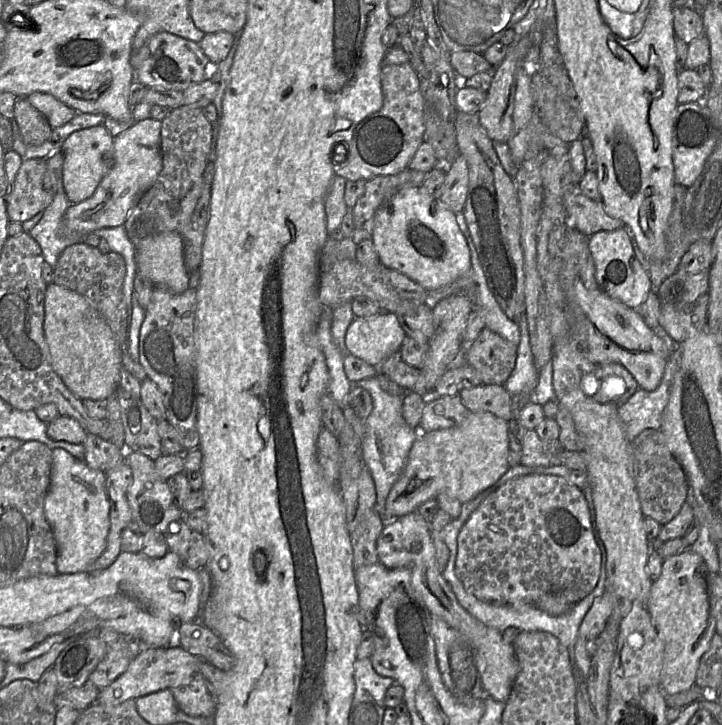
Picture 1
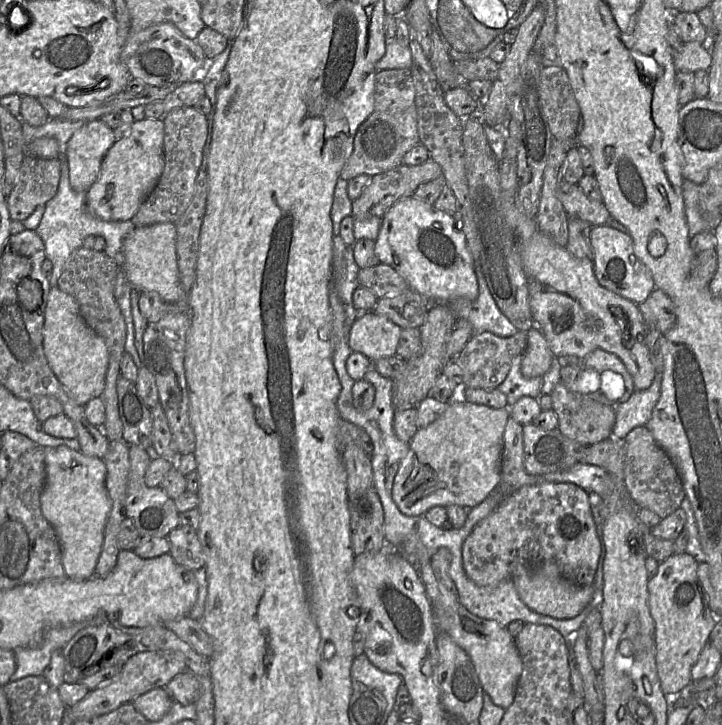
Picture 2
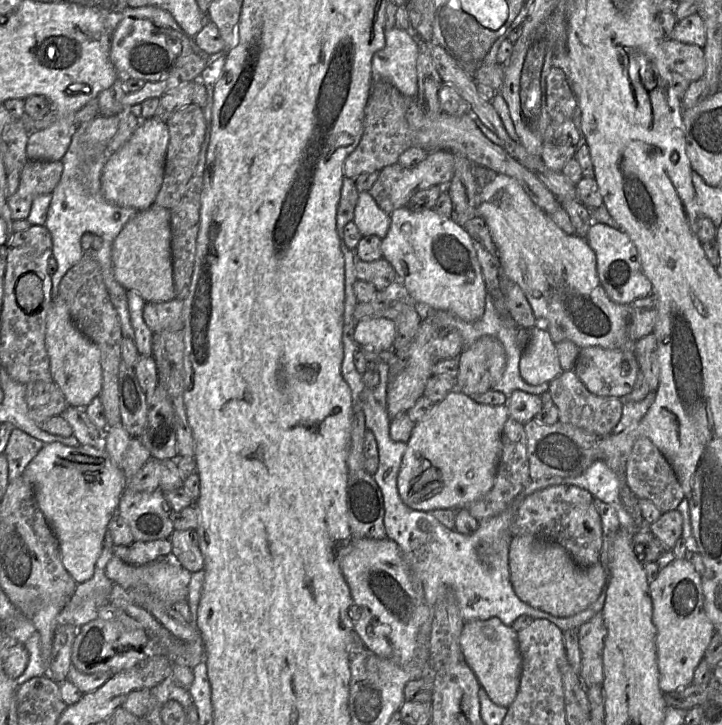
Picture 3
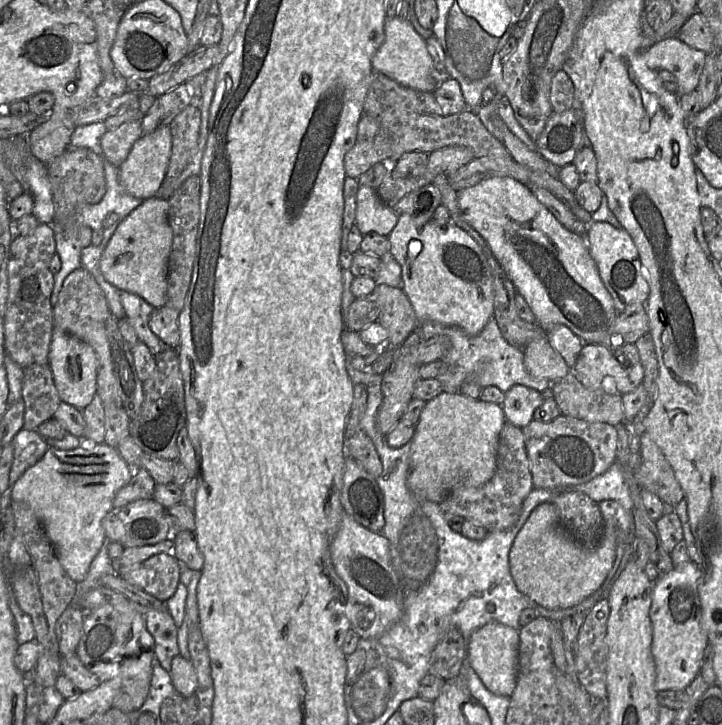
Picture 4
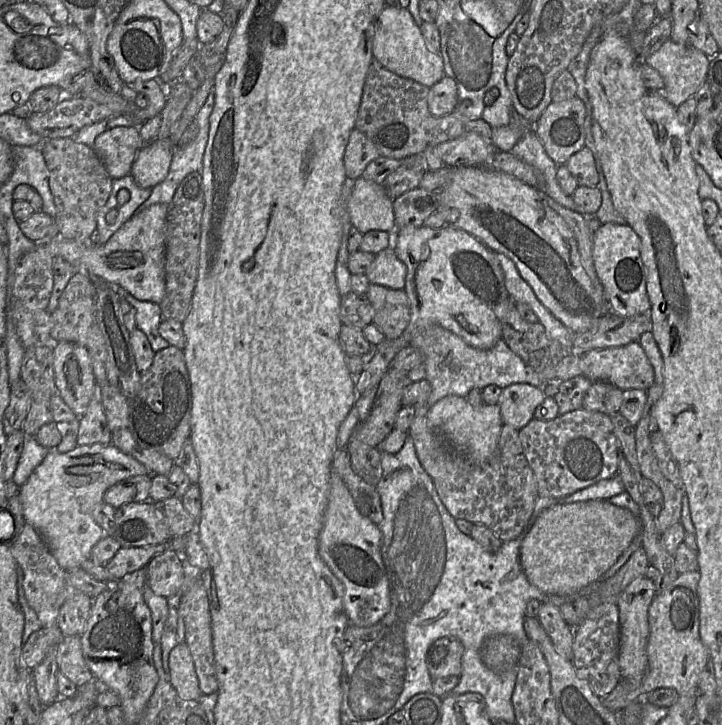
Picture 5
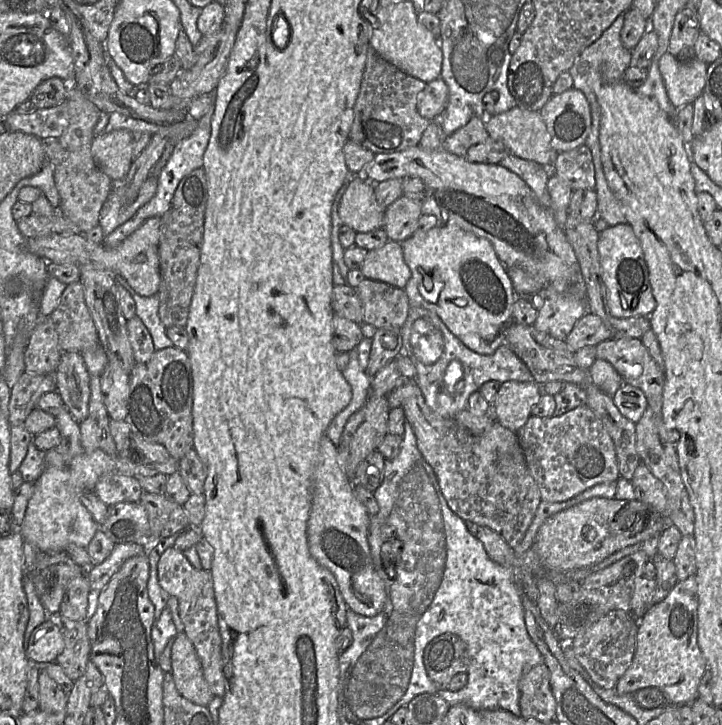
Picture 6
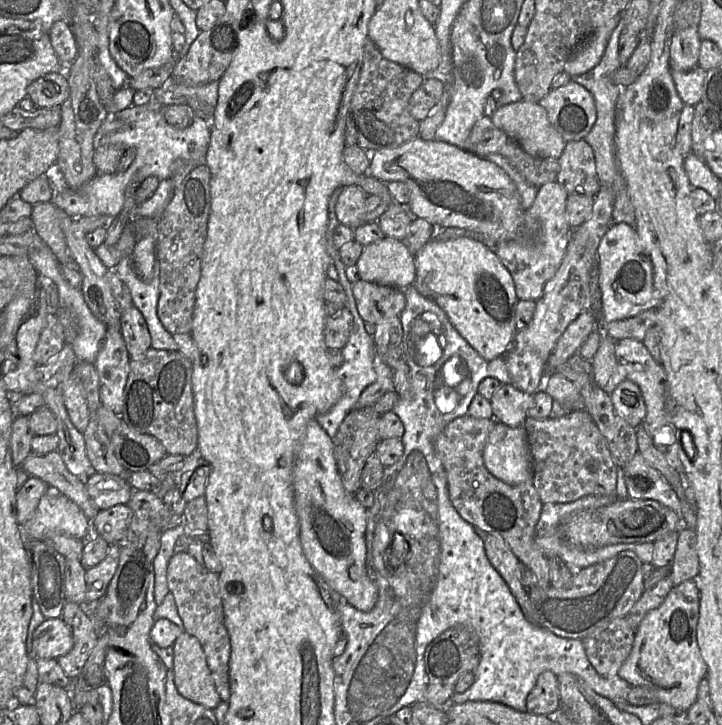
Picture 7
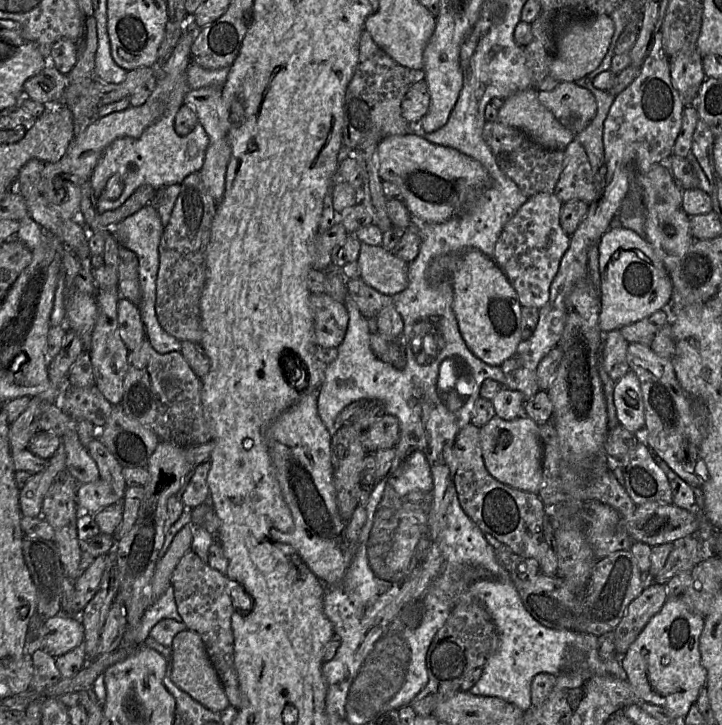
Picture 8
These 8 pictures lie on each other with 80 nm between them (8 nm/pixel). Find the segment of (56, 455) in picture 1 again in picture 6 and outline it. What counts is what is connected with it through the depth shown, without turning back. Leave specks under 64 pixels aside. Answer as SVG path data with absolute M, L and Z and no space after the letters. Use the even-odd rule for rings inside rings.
M101 449L93 451L84 451L75 456L71 463L65 469L56 467L46 467L40 477L35 481L35 490L30 498L25 517L20 526L20 533L25 542L35 546L41 552L59 553L65 551L69 544L76 544L77 546L86 548L95 533L100 529L100 525L93 519L90 512L85 508L81 502L81 495L84 490L94 490L98 480L108 473L123 474L126 476L154 476L157 474L165 474L167 476L179 470L179 459L170 457L165 462L149 463L149 464L135 464L124 458L119 453L116 456L111 456Z

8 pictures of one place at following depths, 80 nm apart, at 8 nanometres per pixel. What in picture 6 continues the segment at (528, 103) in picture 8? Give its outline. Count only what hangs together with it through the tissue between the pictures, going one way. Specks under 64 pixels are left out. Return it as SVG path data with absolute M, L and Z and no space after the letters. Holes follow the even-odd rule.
M518 106L492 116L486 116L486 130L495 141L501 142L510 152L520 158L552 168L558 152L551 146L551 137L540 111L529 111Z

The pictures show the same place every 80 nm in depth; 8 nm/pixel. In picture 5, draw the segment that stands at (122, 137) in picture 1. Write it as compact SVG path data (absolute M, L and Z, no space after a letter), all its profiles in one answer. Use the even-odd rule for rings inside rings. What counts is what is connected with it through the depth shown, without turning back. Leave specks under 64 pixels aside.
M170 138L156 139L150 145L141 147L136 154L130 171L130 175L137 185L152 189L162 182L168 174L175 149Z

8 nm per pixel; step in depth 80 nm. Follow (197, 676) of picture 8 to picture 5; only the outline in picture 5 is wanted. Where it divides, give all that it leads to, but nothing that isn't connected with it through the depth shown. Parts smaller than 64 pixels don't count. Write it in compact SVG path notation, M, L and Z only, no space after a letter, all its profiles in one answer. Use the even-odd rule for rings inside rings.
M178 642L169 655L170 682L178 695L185 700L199 701L203 695L194 662L186 642Z

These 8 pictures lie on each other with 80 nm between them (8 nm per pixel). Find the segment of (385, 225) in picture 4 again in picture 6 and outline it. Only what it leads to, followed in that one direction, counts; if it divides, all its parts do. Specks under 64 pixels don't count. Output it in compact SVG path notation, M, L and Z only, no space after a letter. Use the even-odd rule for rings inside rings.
M354 176L338 207L343 224L361 233L383 229L384 213L377 202L374 184L364 176Z

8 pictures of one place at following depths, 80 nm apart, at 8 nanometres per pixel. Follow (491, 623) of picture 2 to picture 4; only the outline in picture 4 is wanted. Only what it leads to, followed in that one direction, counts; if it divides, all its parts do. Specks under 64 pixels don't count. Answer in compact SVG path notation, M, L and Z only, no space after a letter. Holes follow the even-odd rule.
M491 621L471 634L466 660L493 694L511 697L514 692L518 675L519 643L519 631L497 621Z

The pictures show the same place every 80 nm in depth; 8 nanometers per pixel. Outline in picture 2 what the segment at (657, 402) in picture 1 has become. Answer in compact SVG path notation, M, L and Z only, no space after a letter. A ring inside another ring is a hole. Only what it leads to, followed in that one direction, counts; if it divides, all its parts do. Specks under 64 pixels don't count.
M663 370L657 372L649 388L635 390L629 399L615 407L616 422L612 436L624 439L634 428L645 426L661 394Z

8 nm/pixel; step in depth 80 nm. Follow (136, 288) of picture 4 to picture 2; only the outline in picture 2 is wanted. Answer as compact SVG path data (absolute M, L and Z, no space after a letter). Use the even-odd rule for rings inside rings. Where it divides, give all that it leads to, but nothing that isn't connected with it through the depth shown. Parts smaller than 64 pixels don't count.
M158 223L134 227L123 241L126 276L133 288L156 292L166 303L183 300L188 295L179 278L176 234L173 223Z

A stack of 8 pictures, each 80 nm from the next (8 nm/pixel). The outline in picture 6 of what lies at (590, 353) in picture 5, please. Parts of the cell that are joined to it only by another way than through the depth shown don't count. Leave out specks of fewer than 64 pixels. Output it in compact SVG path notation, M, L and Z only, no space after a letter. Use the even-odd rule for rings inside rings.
M611 338L596 346L596 358L609 362L620 374L624 384L629 384L643 391L647 398L648 406L656 417L656 429L661 445L671 443L678 445L681 433L674 429L668 429L662 420L663 388L665 384L665 372L659 368L649 354L646 347L637 338Z

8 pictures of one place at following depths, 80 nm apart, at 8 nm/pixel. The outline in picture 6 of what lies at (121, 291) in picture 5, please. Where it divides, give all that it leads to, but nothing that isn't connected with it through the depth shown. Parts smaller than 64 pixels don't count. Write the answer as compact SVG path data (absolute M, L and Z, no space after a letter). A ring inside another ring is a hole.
M116 275L116 287L117 282L127 289L135 301L136 315L142 320L150 332L155 351L174 346L173 342L166 334L167 327L164 326L159 316L158 293L148 297L141 296L128 284L126 279L123 277Z

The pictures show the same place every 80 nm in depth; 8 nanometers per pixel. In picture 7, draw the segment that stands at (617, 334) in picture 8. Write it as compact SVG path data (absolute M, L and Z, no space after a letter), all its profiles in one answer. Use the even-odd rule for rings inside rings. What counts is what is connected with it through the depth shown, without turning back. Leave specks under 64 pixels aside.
M603 333L597 353L591 360L593 379L608 394L626 379L625 370L616 359L615 344L614 339Z

